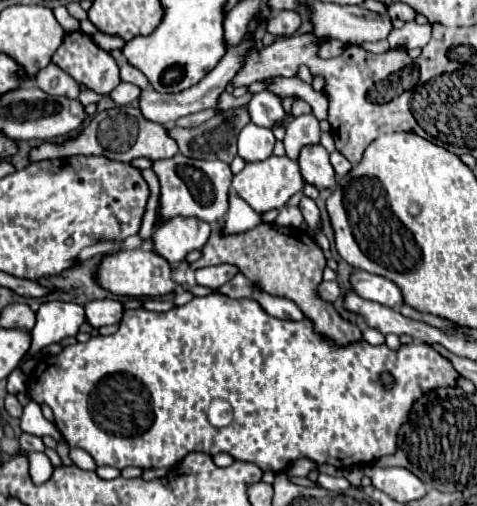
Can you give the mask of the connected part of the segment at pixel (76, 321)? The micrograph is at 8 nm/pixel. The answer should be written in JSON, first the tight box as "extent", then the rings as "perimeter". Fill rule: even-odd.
{"extent":[31,301,85,355],"perimeter":[[[45,301],[37,309],[37,323],[31,329],[31,351],[35,355],[51,343],[59,343],[65,337],[75,337],[85,321],[85,311],[77,303]]]}

